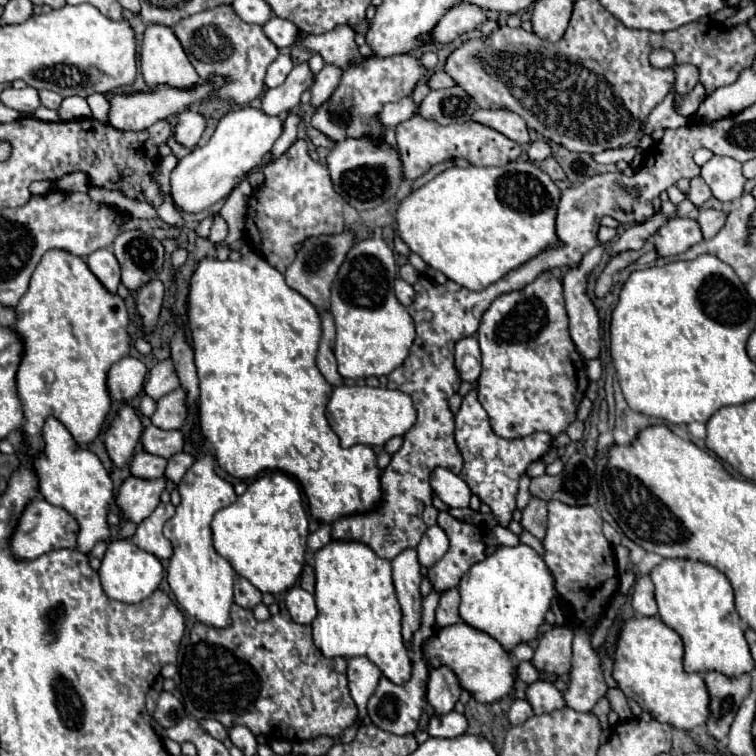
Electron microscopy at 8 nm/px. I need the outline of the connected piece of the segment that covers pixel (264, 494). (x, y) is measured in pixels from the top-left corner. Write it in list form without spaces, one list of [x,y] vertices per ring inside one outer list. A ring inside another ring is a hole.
[[[265,472],[257,476],[231,506],[219,510],[211,522],[215,550],[261,592],[279,594],[295,586],[305,564],[305,540],[309,518],[303,508],[301,490],[293,476]]]

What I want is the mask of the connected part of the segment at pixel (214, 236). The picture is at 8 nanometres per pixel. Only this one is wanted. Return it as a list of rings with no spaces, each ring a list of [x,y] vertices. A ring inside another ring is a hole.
[[[215,214],[213,218],[213,226],[211,226],[211,234],[209,234],[209,240],[215,244],[215,242],[223,242],[227,236],[227,222],[221,218],[221,214]]]

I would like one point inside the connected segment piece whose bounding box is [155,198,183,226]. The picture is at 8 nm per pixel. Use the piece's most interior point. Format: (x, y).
(166, 211)

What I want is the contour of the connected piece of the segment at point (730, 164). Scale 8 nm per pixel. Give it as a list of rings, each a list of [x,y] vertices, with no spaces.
[[[713,156],[701,168],[701,178],[709,184],[713,196],[721,202],[731,202],[745,190],[741,164],[729,156]]]

